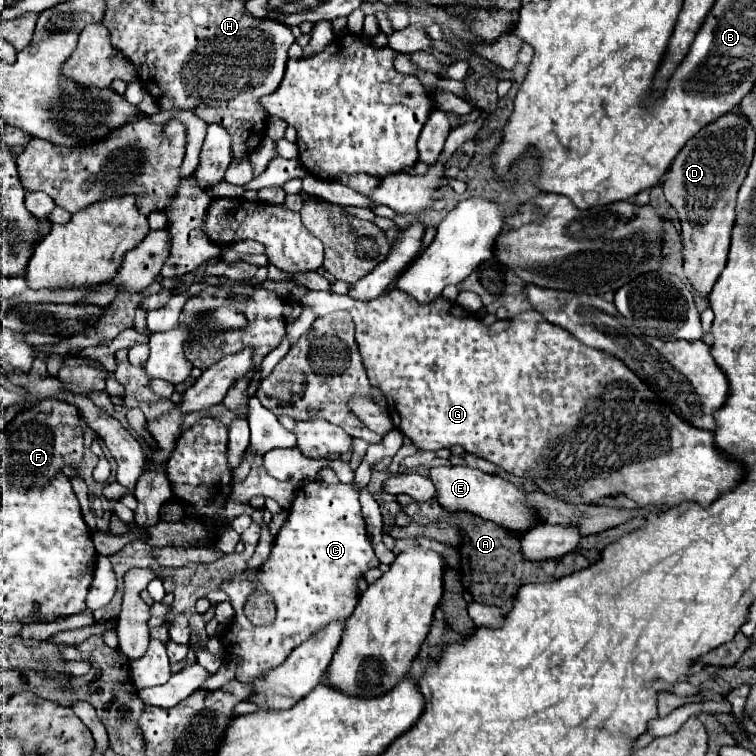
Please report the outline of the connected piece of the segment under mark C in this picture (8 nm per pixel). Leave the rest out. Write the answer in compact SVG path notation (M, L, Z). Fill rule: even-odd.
M306 482L296 492L290 516L274 540L270 558L260 566L256 582L240 574L222 584L222 590L230 596L230 604L236 610L234 620L222 636L226 652L242 658L236 678L242 684L254 682L278 668L290 652L318 632L322 624L334 618L348 618L358 602L356 580L378 564L380 560L374 554L360 512L358 490L344 482ZM256 592L268 594L276 606L276 620L272 626L252 626L244 616L244 604L248 596Z

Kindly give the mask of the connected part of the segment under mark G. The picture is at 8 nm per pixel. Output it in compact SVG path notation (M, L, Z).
M398 288L386 290L382 296L370 300L370 302L352 300L352 296L334 294L330 290L326 290L326 292L308 292L306 296L300 298L300 304L312 306L318 316L324 316L324 314L330 314L330 312L338 312L338 310L344 310L344 312L348 312L352 316L352 320L356 324L356 342L358 342L358 348L360 348L360 354L362 354L364 368L368 372L370 384L378 386L384 392L384 396L388 400L388 410L390 410L393 425L404 436L408 436L412 440L412 444L420 452L438 452L442 448L462 446L466 452L470 452L470 454L474 454L478 458L486 458L488 462L504 468L510 474L532 478L532 482L536 482L546 494L550 494L554 498L562 498L566 502L586 502L586 504L594 504L596 498L614 496L614 494L622 492L628 498L632 498L638 506L648 506L648 504L678 506L680 502L686 502L686 500L694 500L694 502L698 502L702 506L708 506L716 498L720 498L722 494L730 492L736 484L740 484L742 476L746 474L744 464L740 460L730 458L728 454L724 454L716 446L712 432L704 432L704 430L698 430L694 426L688 426L670 408L656 406L658 398L654 396L654 392L642 380L638 380L638 376L634 372L630 372L618 358L606 356L600 350L584 346L574 336L570 336L570 332L566 332L564 328L558 328L554 324L552 326L546 324L546 320L542 320L542 316L538 312L534 312L534 310L516 316L508 330L492 334L492 332L488 332L488 324L486 322L482 322L480 318L468 314L456 302L450 302L450 300L438 296L430 304L418 304L418 300L414 300L412 296L408 296L406 292L402 292Z

